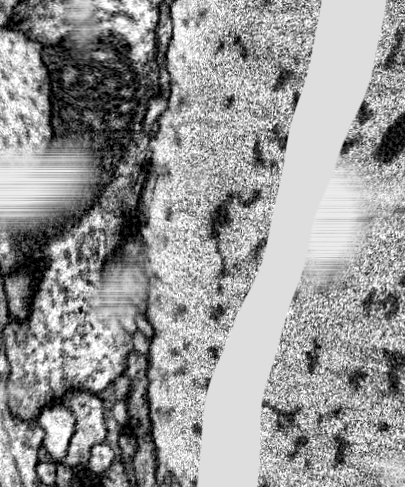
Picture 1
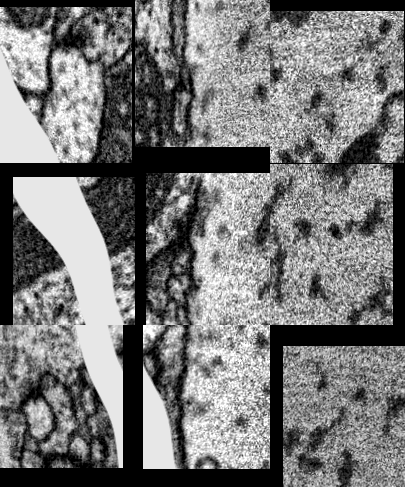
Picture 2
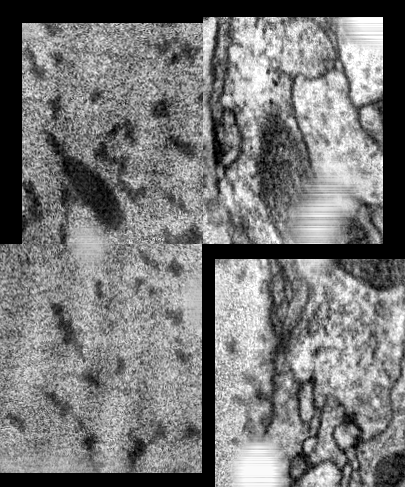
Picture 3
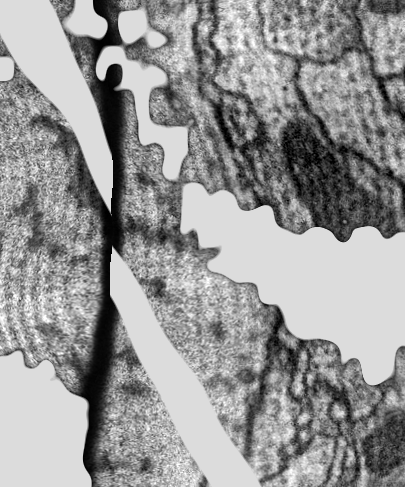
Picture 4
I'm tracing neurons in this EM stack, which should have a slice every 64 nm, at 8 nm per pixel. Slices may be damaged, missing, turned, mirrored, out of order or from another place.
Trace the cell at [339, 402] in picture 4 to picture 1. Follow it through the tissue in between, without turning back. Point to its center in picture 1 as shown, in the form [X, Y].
[59, 426]

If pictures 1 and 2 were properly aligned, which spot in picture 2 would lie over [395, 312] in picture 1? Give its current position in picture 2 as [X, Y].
[384, 317]

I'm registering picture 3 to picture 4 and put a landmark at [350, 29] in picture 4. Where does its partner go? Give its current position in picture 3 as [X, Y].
[332, 50]

